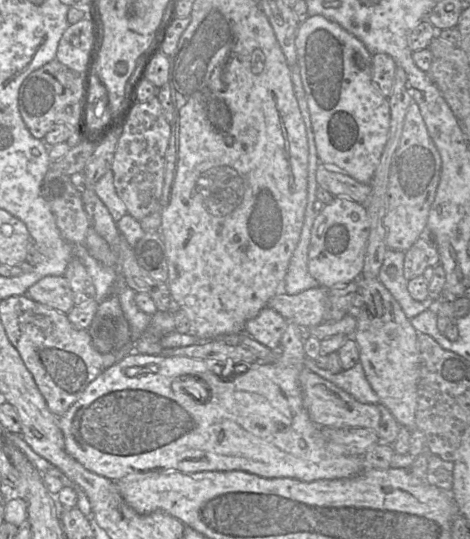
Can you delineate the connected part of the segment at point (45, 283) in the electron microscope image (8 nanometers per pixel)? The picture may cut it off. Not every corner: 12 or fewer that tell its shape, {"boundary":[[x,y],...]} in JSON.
{"boundary":[[45,276],[25,295],[65,314],[75,306],[64,276]]}

